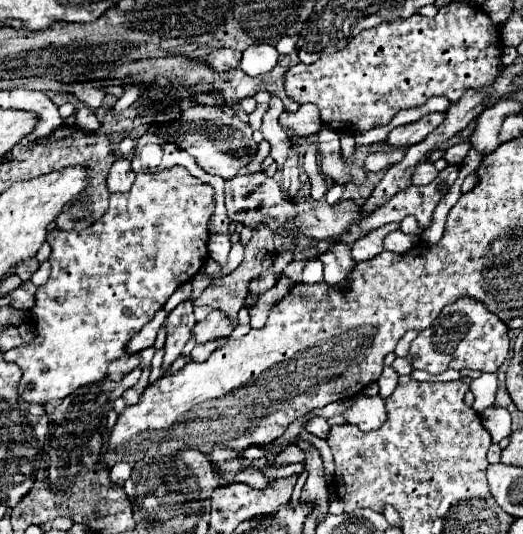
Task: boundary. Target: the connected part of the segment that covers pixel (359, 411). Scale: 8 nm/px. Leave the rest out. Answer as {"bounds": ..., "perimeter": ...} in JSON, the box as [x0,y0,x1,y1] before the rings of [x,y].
{"bounds":[344,395,386,431],"perimeter":[[[380,395],[374,397],[354,397],[354,405],[344,413],[350,425],[362,431],[374,431],[386,421],[386,405]]]}

